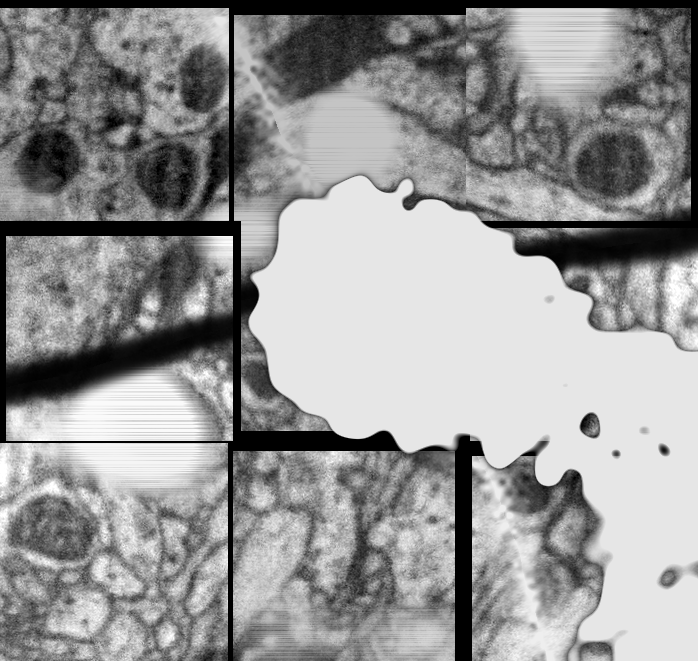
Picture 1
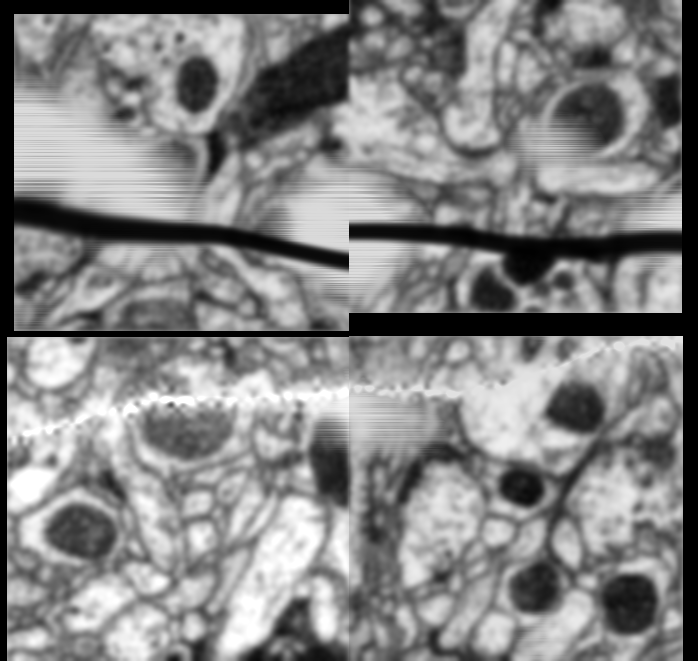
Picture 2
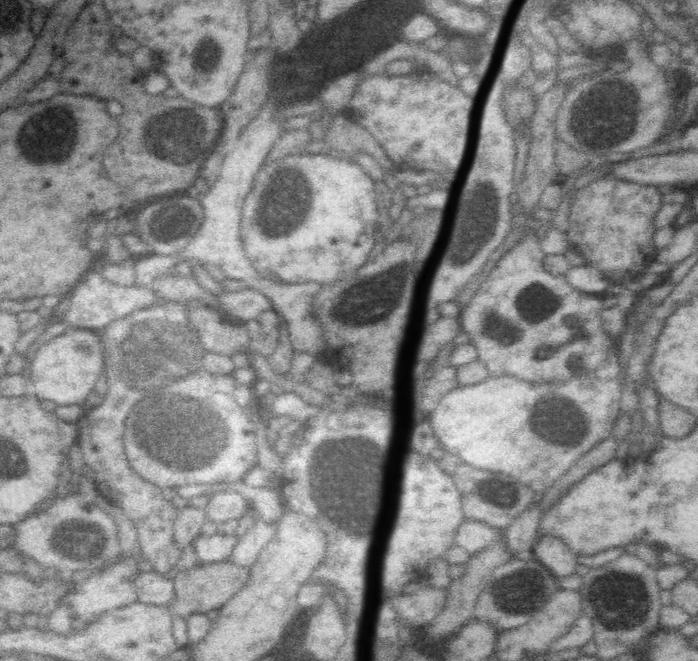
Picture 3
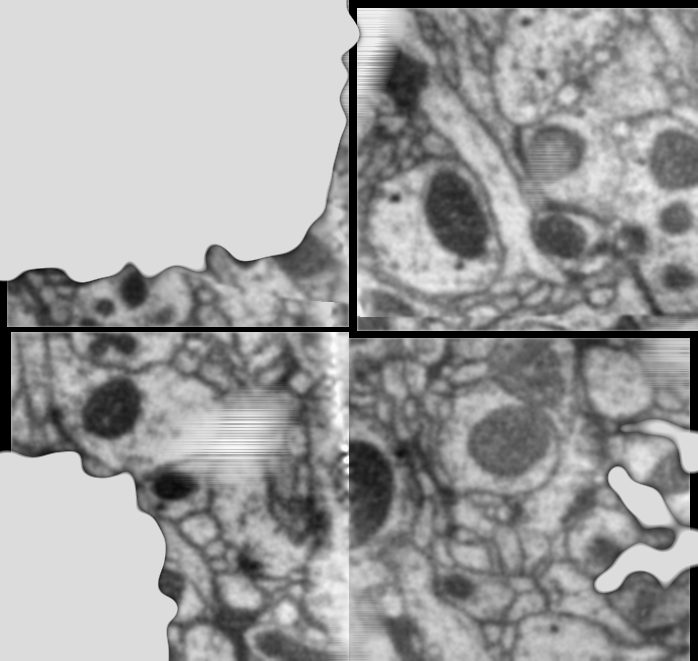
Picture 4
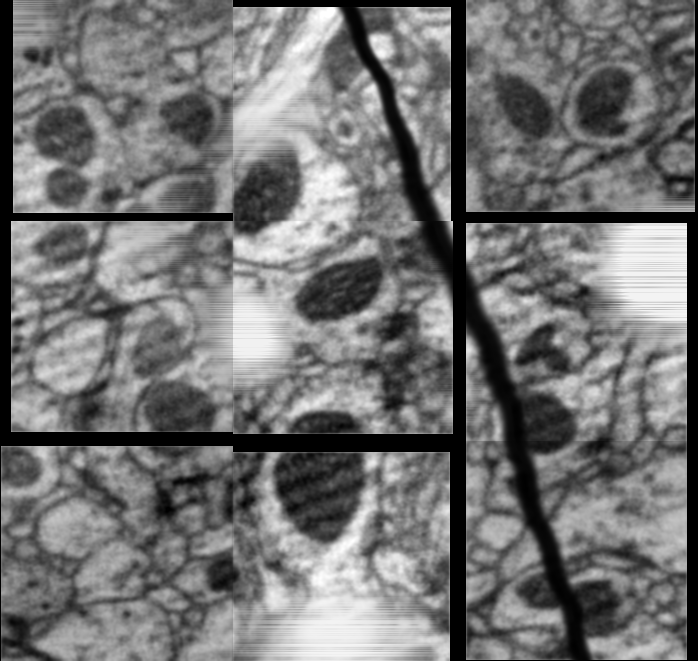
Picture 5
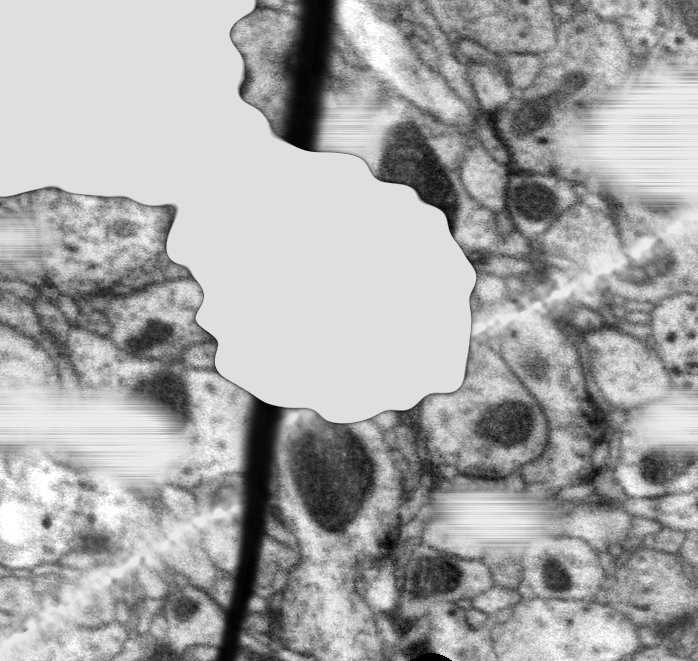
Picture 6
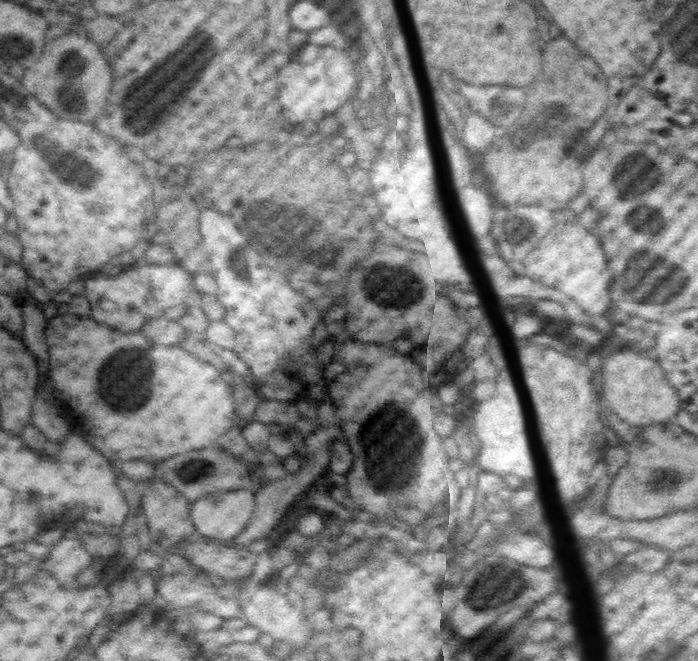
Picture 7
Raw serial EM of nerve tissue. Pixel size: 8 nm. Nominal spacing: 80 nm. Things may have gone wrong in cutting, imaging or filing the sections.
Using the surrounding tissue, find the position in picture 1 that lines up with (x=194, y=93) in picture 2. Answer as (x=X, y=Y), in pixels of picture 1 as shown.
(x=197, y=93)

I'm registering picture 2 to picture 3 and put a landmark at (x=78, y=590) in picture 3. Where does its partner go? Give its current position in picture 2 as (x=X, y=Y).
(x=84, y=583)

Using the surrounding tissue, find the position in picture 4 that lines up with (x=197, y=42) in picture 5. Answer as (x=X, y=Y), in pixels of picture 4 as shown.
(x=550, y=74)

